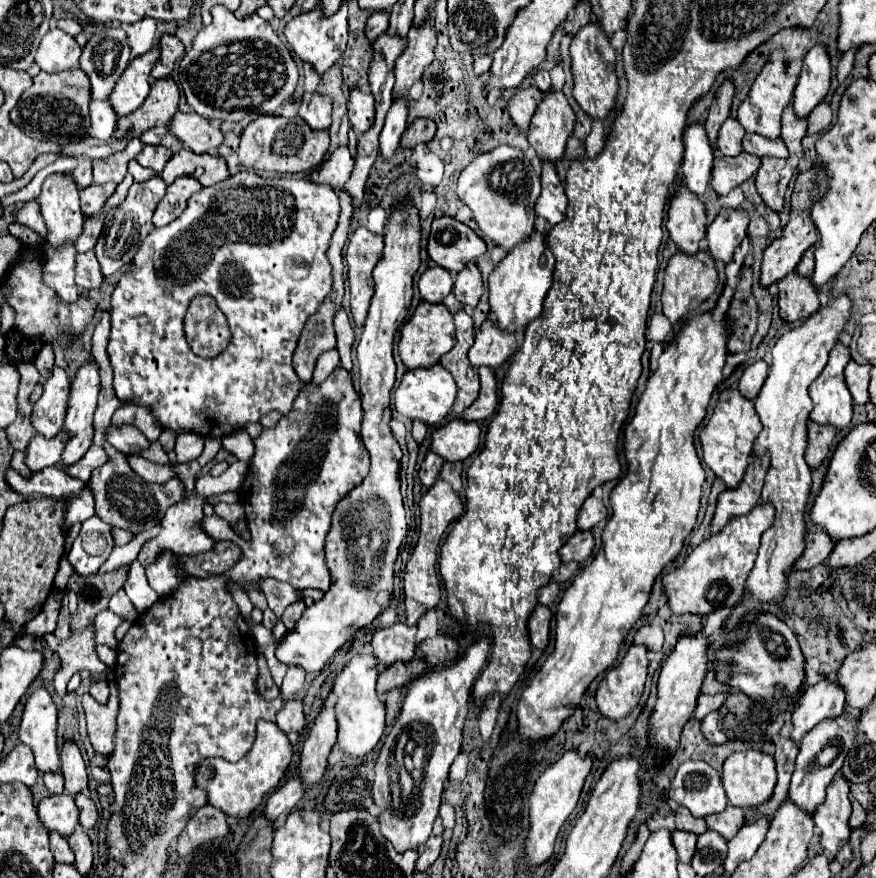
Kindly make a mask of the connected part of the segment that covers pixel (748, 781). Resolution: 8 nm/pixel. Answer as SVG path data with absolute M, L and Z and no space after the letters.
M760 750L734 752L724 760L722 786L732 806L754 808L770 800L776 784L776 764Z

